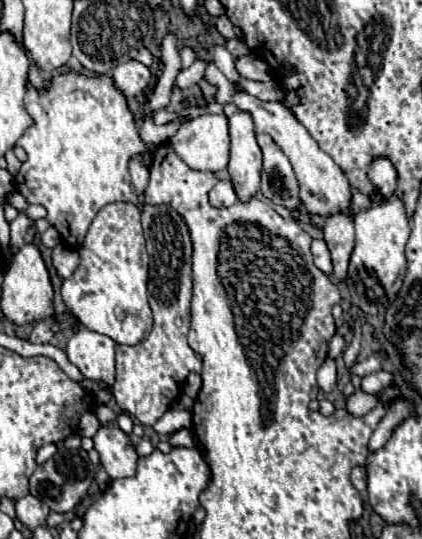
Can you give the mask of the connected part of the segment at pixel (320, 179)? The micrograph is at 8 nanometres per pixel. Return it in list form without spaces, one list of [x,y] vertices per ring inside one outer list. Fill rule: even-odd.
[[[208,62],[206,68],[206,80],[214,86],[218,86],[218,94],[216,94],[216,102],[220,104],[228,104],[234,102],[240,110],[248,110],[252,114],[256,132],[264,132],[270,134],[274,138],[274,142],[280,146],[280,150],[290,158],[290,164],[298,176],[298,182],[302,184],[302,202],[306,204],[306,208],[314,214],[324,214],[330,216],[334,212],[346,212],[350,210],[350,182],[344,176],[344,172],[340,170],[340,166],[326,154],[320,150],[318,142],[310,136],[310,132],[306,132],[306,128],[298,122],[298,118],[280,102],[262,102],[246,92],[236,94],[234,92],[234,84],[216,68],[214,62]]]

